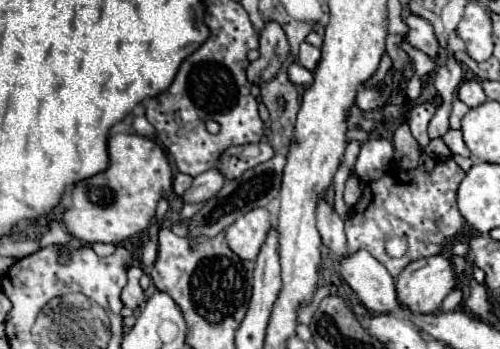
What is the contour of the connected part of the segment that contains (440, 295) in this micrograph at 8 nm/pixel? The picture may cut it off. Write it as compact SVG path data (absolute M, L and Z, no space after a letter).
M443 254L419 258L399 274L395 282L397 298L413 312L429 314L441 308L445 296L455 288L455 282L449 258Z

